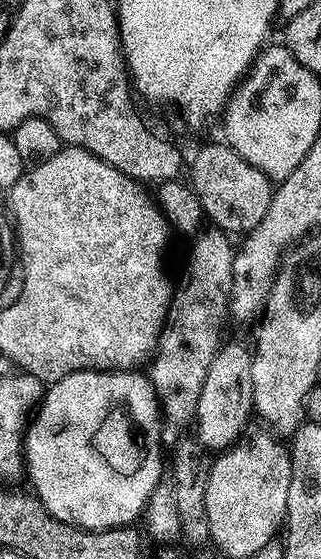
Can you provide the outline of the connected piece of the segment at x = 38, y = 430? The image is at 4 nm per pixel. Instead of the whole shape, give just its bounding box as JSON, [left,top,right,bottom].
[24,369,164,529]

